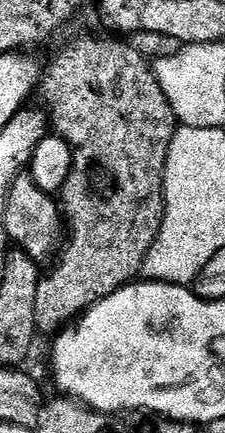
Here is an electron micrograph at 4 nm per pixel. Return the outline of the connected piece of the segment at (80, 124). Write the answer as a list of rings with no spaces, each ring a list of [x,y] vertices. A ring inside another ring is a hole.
[[[82,36],[72,41],[70,48],[64,49],[51,64],[45,65],[40,96],[41,92],[42,100],[46,103],[42,104],[57,135],[66,137],[76,153],[74,169],[68,174],[68,182],[60,193],[60,207],[68,225],[68,235],[56,259],[49,265],[50,273],[47,276],[45,273],[39,279],[36,290],[38,331],[57,334],[96,302],[117,288],[139,279],[144,258],[160,234],[166,213],[166,159],[168,146],[174,137],[176,119],[160,82],[154,76],[151,61],[145,60],[132,45],[122,40]],[[89,160],[99,160],[110,171],[114,179],[114,193],[111,196],[97,196],[90,189]]]

